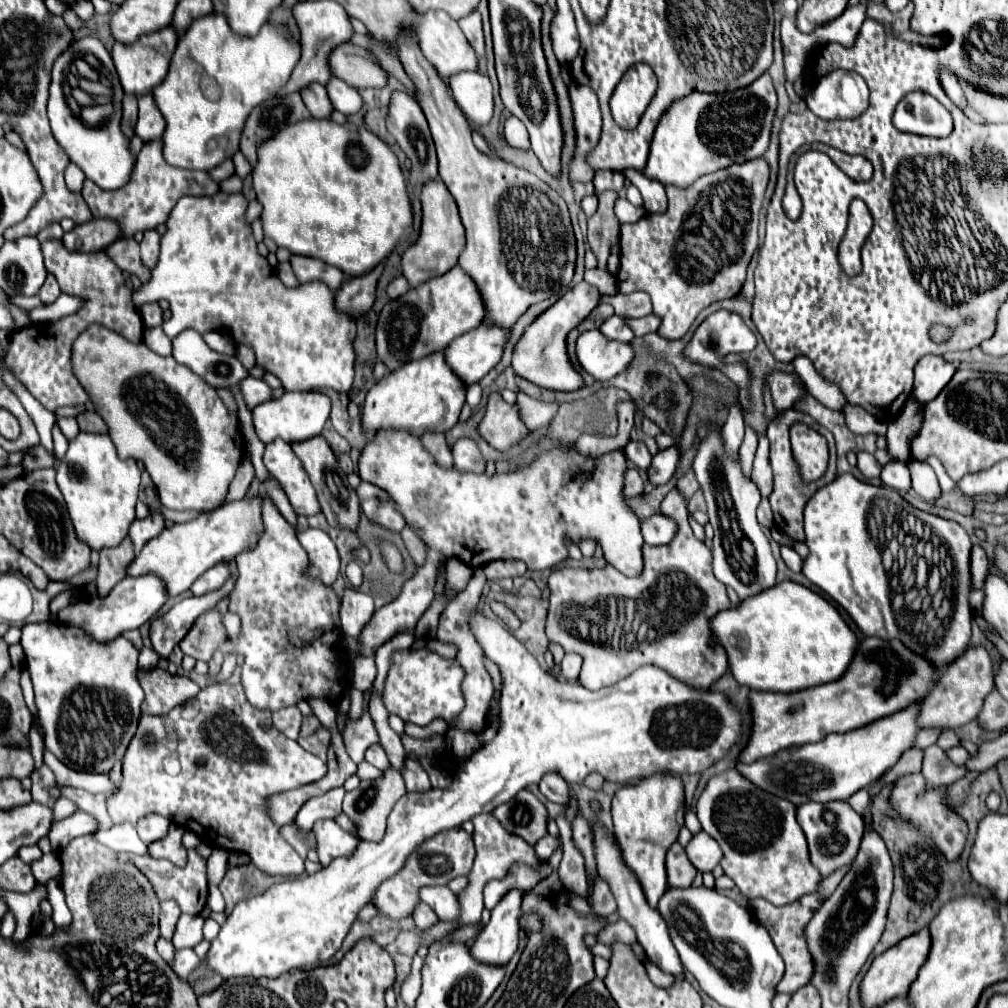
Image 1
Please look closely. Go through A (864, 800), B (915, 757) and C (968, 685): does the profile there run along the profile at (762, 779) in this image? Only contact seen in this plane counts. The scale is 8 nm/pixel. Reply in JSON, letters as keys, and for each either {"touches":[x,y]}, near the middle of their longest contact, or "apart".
{"A":{"touches":[857,791]},"B":{"touches":[891,767]},"C":{"touches":[919,715]}}

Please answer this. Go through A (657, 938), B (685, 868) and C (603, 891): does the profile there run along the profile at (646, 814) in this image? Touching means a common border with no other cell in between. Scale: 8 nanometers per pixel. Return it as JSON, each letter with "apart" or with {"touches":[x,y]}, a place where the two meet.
{"A":{"touches":[631,872]},"B":{"touches":[665,863]},"C":"apart"}

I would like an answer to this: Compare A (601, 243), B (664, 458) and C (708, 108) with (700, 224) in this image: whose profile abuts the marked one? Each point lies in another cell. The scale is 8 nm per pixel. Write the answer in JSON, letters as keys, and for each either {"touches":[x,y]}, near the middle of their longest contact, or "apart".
{"A":{"touches":[619,232]},"B":"apart","C":{"touches":[712,172]}}

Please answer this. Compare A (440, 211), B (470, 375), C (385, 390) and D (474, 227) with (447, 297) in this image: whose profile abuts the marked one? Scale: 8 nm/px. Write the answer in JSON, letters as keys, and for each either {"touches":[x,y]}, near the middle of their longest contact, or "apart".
{"A":{"touches":[434,277]},"B":{"touches":[461,335]},"C":{"touches":[416,359]},"D":{"touches":[475,288]}}

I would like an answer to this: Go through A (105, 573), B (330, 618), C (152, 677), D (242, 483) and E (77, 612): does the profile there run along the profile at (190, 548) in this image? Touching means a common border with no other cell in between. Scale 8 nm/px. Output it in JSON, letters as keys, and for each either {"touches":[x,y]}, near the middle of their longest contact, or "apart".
{"A":{"touches":[128,564]},"B":{"touches":[261,531]},"C":"apart","D":{"touches":[233,501]},"E":{"touches":[153,574]}}

